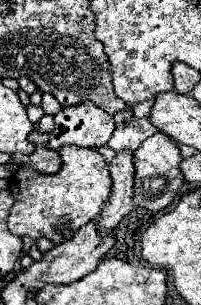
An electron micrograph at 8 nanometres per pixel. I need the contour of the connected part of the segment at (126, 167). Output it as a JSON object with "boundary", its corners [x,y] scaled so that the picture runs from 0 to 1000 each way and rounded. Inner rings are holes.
{"boundary":[[[587,498],[577,518],[547,531],[547,577],[557,577],[557,636],[527,656],[507,695],[458,721],[488,748],[498,774],[557,761],[587,728],[657,689],[657,616],[667,616],[667,518],[647,498]]]}

